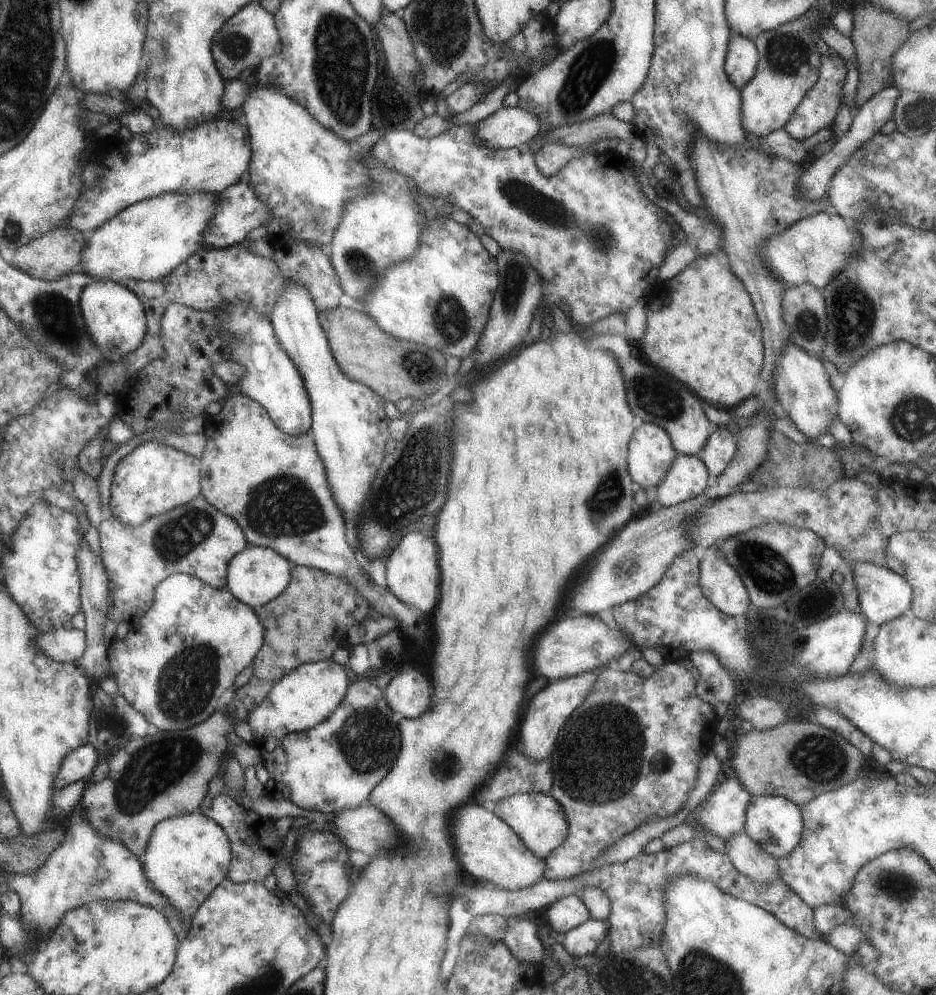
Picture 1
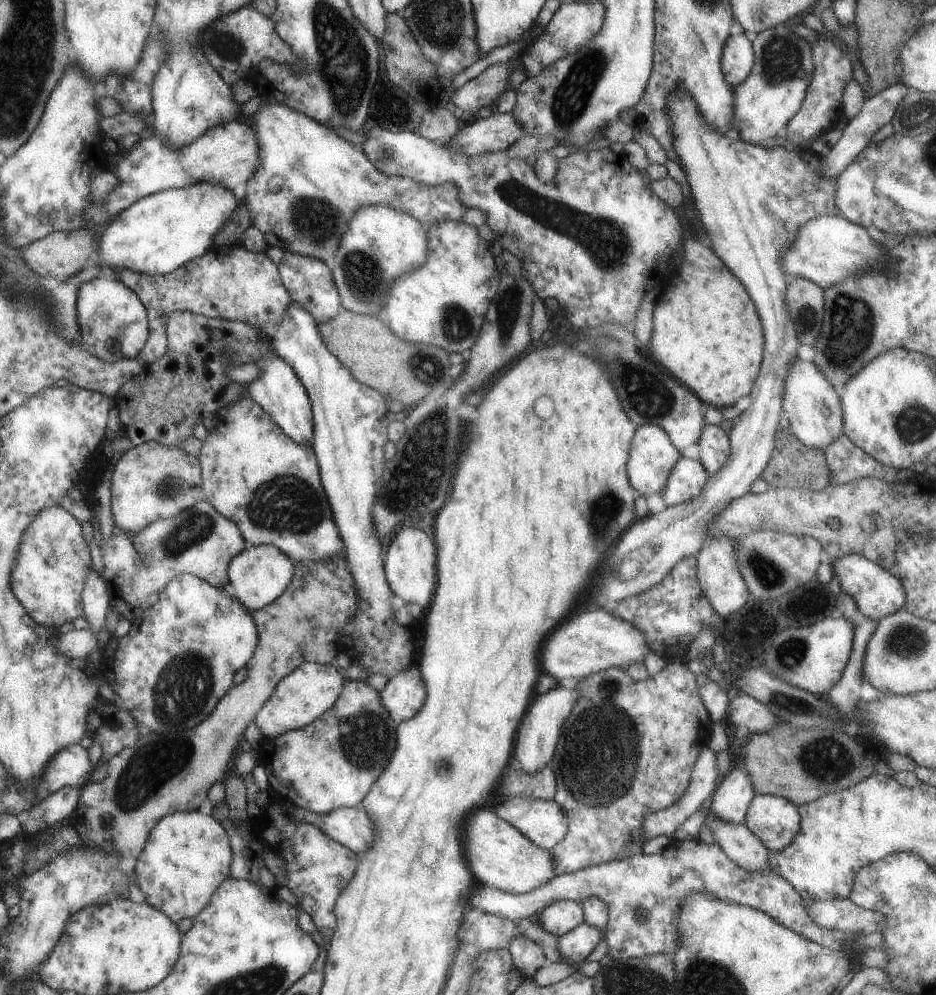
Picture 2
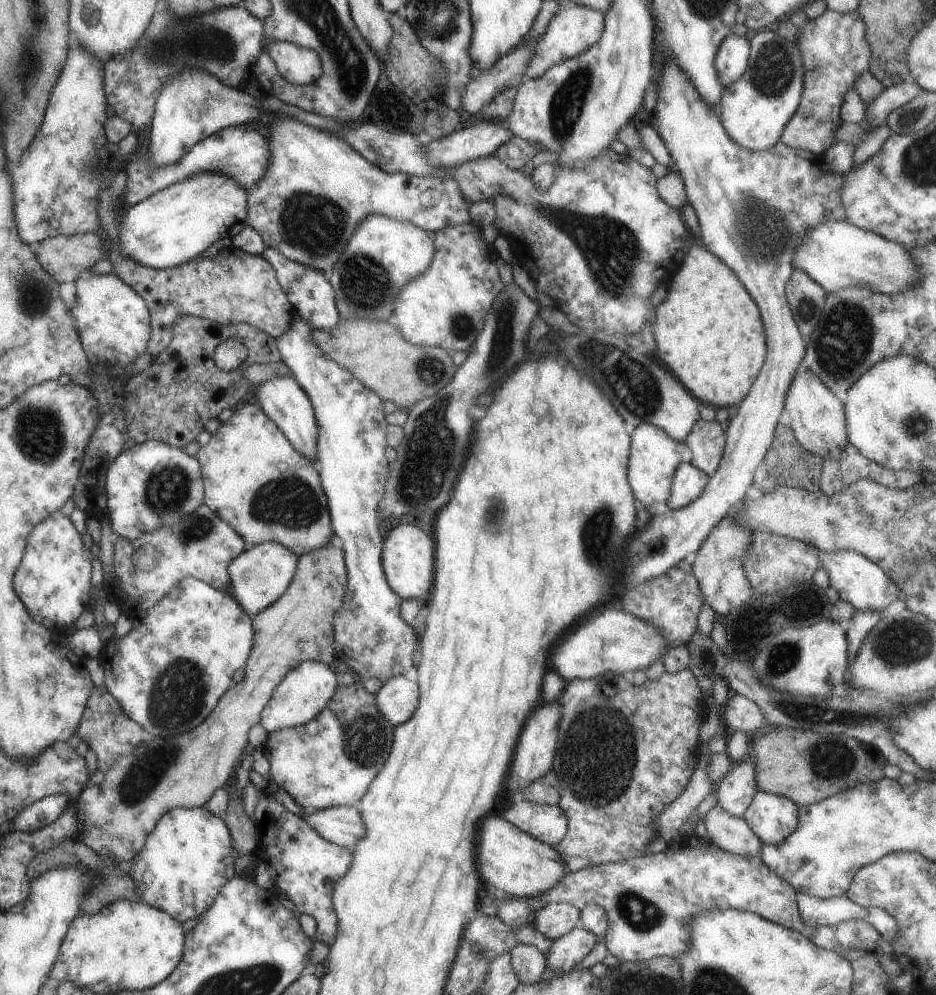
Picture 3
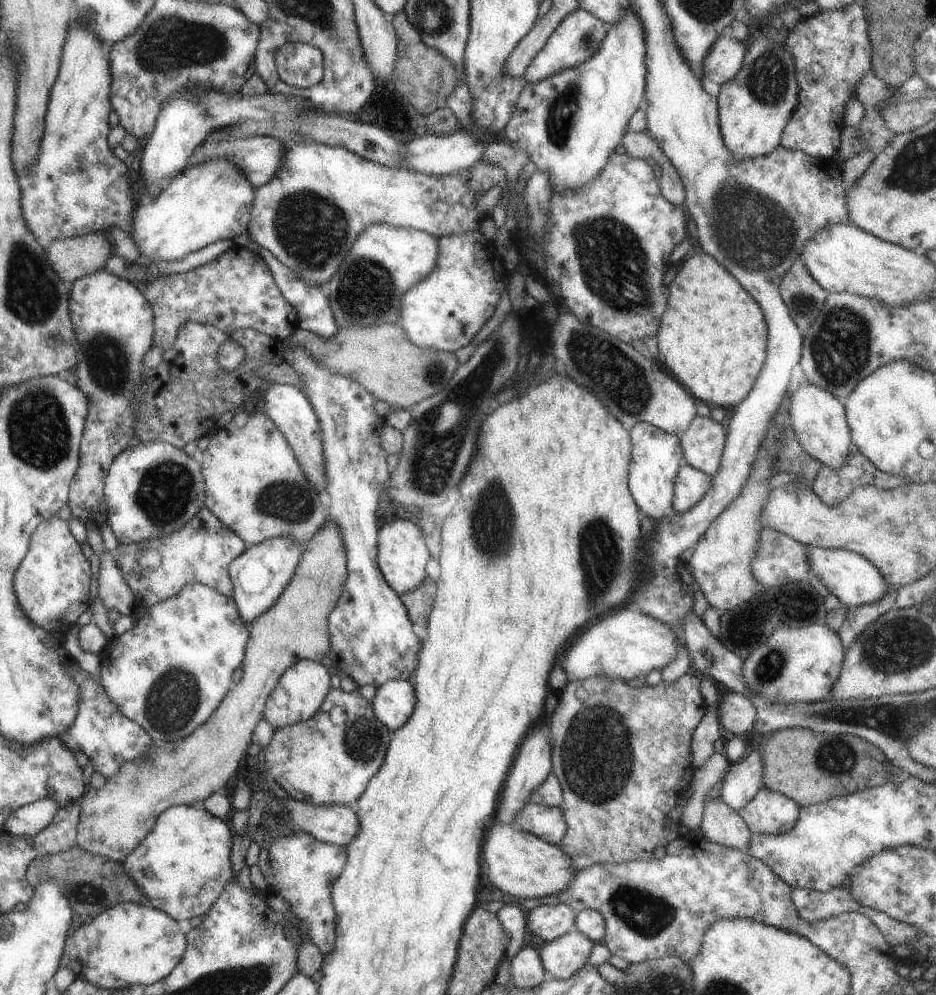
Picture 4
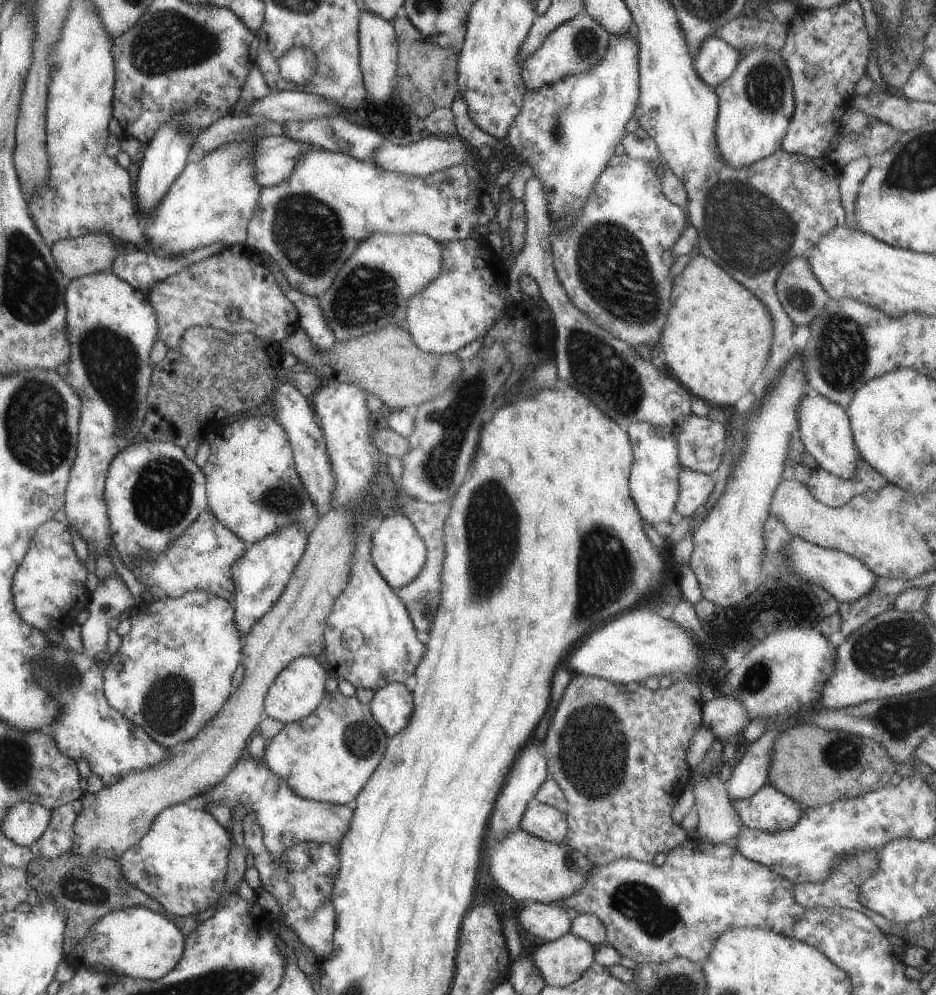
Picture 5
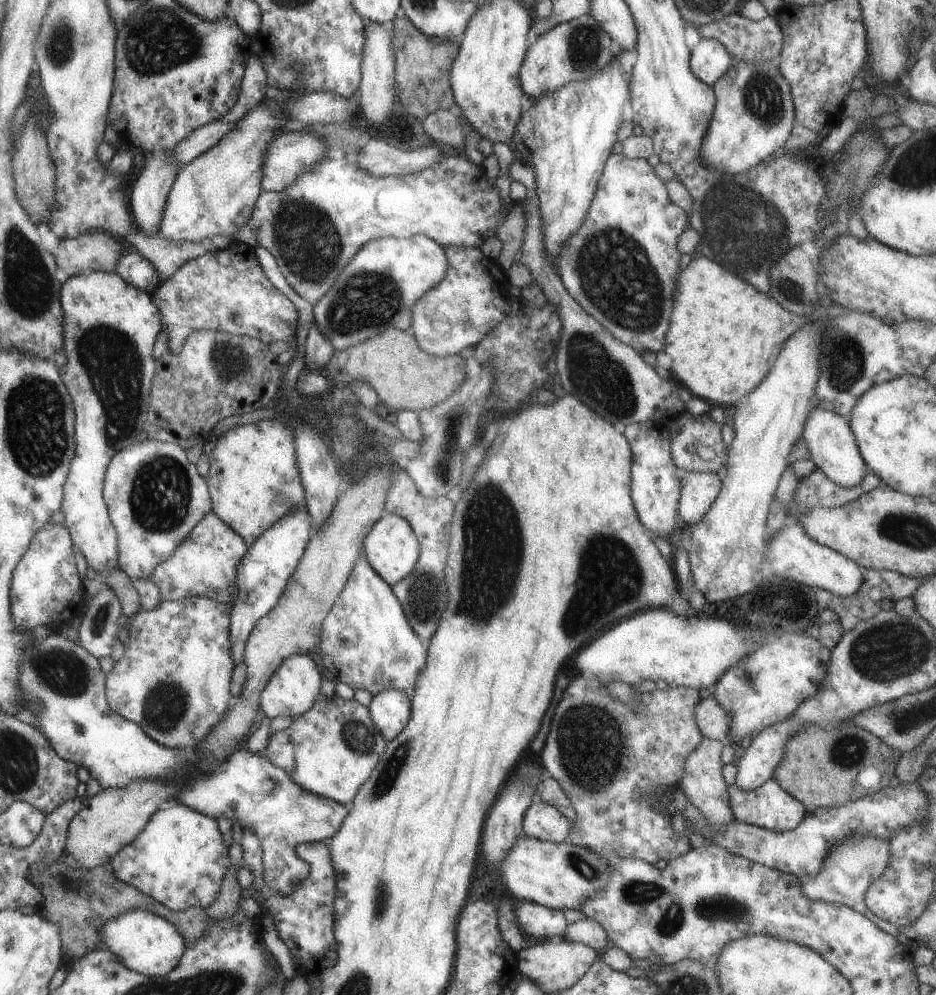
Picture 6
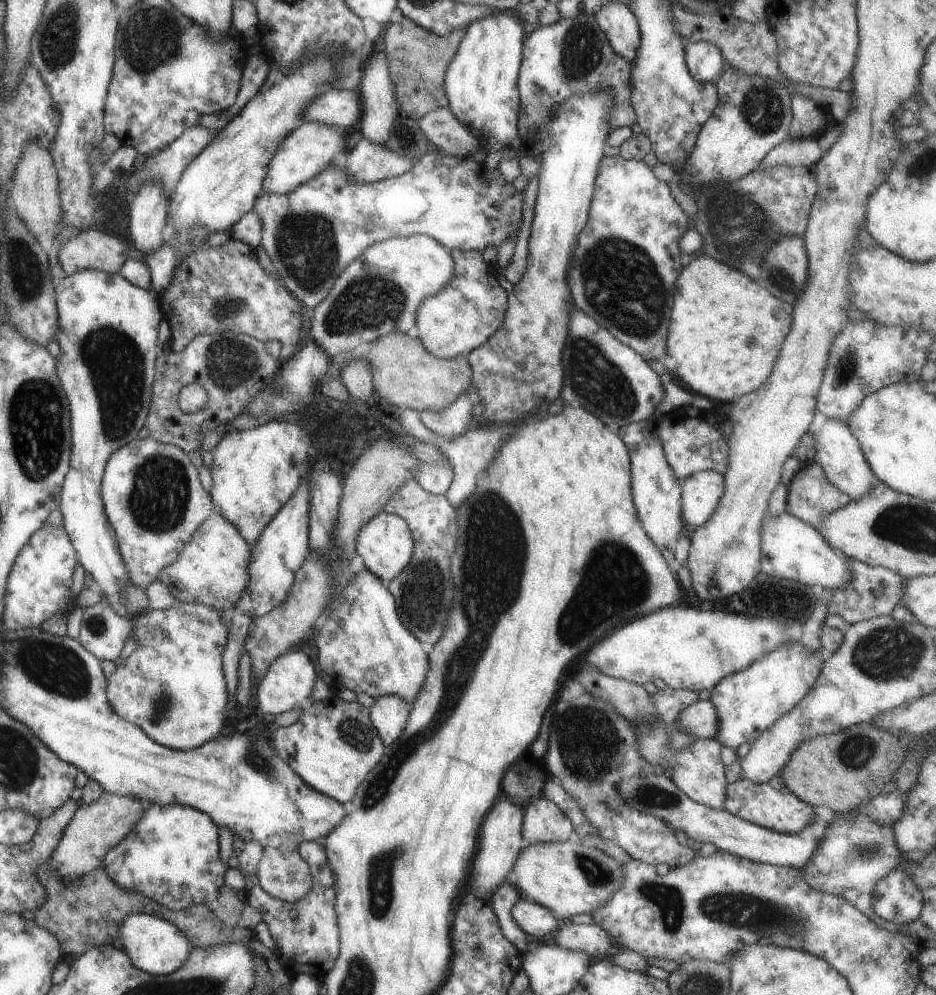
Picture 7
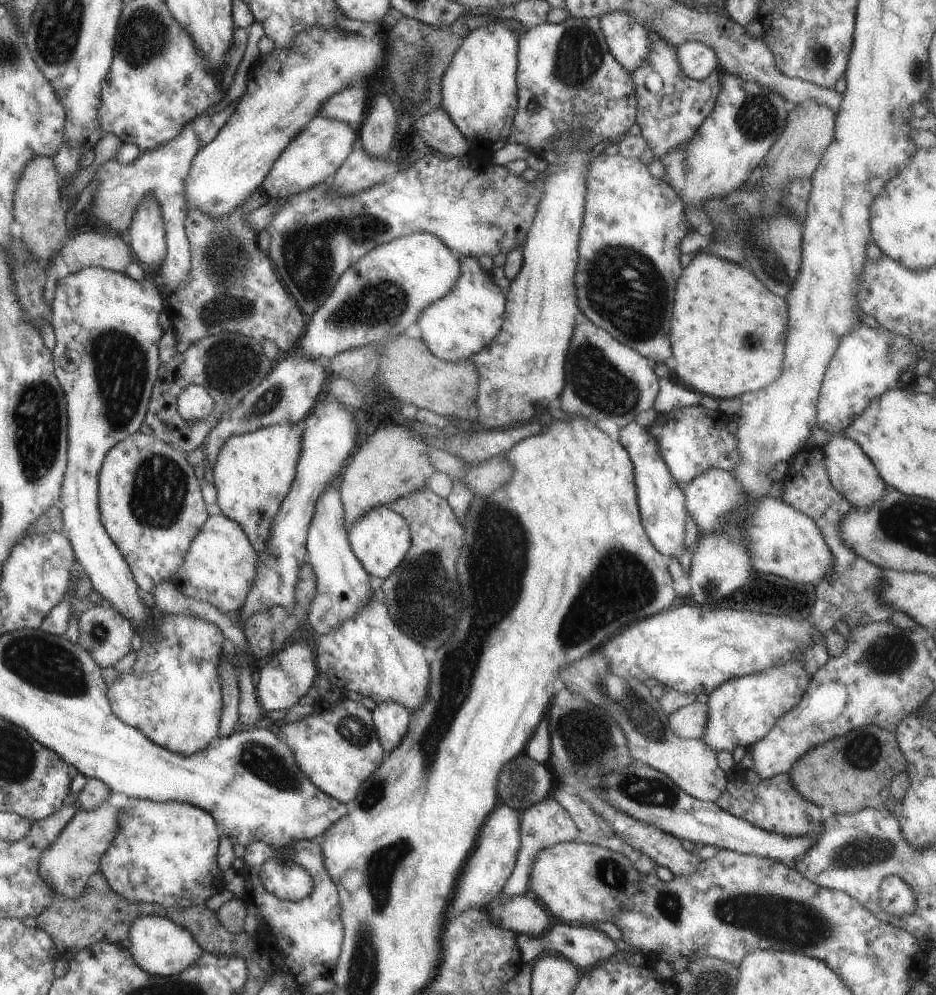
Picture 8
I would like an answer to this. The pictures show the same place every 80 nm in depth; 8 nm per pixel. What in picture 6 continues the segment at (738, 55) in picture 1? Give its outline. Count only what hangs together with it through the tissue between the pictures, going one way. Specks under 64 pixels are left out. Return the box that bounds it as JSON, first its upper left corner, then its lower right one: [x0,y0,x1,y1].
[689,39,732,85]

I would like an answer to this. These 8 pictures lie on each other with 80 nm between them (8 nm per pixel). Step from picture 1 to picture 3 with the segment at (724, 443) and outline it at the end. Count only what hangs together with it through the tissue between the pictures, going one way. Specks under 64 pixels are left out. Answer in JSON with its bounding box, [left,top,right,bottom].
[682,419,724,477]

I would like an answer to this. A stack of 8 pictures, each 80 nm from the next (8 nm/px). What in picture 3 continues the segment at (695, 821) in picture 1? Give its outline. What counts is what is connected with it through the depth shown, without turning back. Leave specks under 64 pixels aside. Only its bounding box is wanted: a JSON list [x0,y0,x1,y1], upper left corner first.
[713,759,757,817]

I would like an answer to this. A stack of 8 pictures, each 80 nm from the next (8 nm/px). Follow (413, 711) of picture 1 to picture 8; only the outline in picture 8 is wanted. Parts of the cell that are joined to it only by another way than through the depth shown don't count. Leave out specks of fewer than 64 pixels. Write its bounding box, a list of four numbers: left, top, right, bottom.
[370,703,411,757]

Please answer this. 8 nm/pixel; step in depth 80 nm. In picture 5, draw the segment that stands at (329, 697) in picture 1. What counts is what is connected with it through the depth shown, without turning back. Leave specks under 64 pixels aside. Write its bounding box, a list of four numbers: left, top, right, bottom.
[263,657,325,724]

